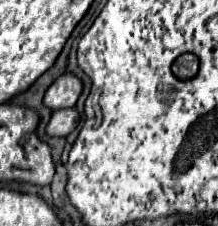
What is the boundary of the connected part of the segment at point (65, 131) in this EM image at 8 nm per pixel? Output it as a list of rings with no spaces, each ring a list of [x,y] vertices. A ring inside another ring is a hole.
[[[75,107],[55,111],[47,125],[47,135],[49,137],[67,137],[77,127],[77,119],[79,119],[79,111]]]

